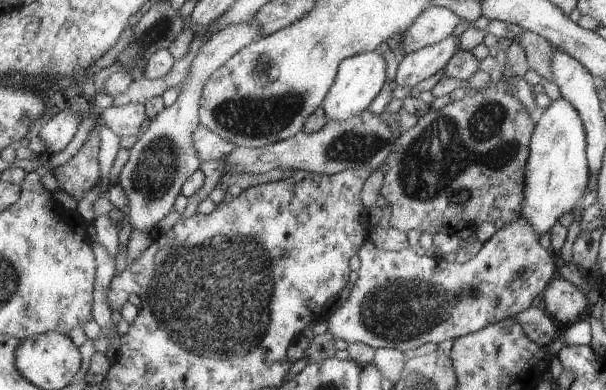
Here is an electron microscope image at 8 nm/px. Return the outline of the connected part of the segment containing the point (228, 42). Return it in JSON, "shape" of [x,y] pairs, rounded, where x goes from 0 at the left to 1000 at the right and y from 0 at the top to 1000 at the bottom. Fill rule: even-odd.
{"shape":[[[419,49],[360,74],[318,154],[315,187],[297,215],[292,259],[281,274],[271,274],[213,382],[213,410],[201,428],[193,467],[208,495],[211,523],[206,554],[221,592],[248,600],[254,579],[284,544],[287,513],[297,497],[304,467],[332,431],[333,410],[320,379],[318,338],[327,328],[327,282],[332,282],[335,231],[347,195],[386,138],[432,95],[431,67]]]}

